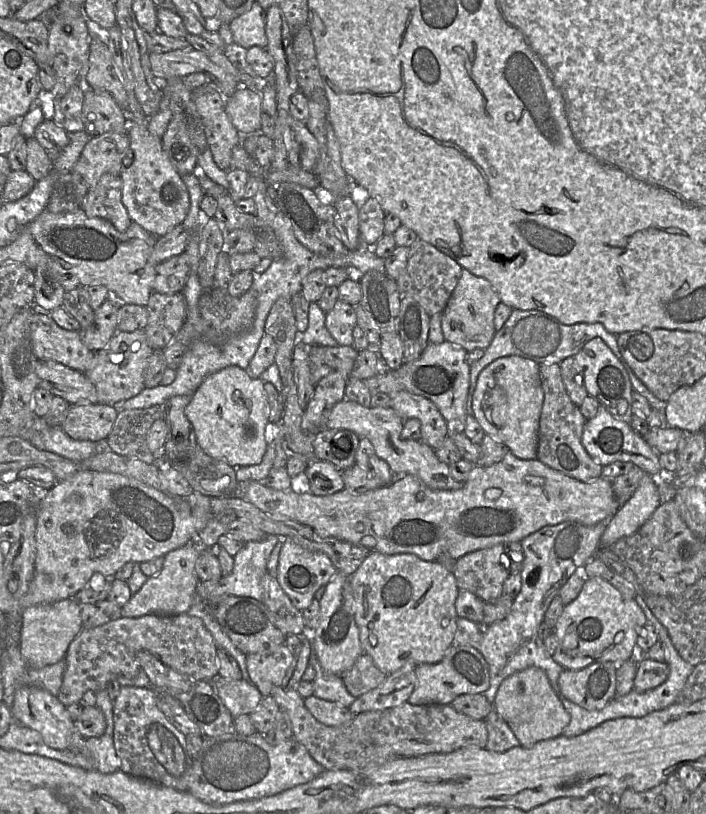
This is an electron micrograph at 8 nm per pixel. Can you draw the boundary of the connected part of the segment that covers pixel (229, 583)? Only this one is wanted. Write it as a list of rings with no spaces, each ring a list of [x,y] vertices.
[[[268,534],[261,541],[248,541],[245,542],[244,547],[234,556],[234,567],[232,572],[227,576],[222,576],[217,581],[200,581],[196,588],[196,594],[192,605],[190,606],[187,613],[191,616],[200,618],[205,627],[210,631],[213,636],[214,642],[217,648],[221,648],[229,652],[233,658],[236,660],[242,678],[249,683],[252,683],[246,667],[246,655],[241,652],[234,644],[231,642],[230,638],[225,634],[225,632],[220,627],[219,623],[214,619],[214,617],[208,611],[208,600],[214,600],[219,596],[243,596],[251,597],[258,601],[263,602],[264,590],[262,586],[262,579],[266,573],[277,577],[277,567],[279,561],[279,555],[283,546],[283,538],[278,535]]]

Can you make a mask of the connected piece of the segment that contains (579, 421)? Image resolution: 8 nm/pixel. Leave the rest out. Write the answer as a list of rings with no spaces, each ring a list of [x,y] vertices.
[[[539,364],[539,371],[541,386],[544,392],[544,400],[539,420],[537,459],[552,469],[558,470],[563,474],[579,481],[588,481],[590,479],[601,477],[603,466],[590,457],[581,442],[586,419],[581,414],[579,407],[571,401],[569,395],[567,394],[561,376],[560,365]]]

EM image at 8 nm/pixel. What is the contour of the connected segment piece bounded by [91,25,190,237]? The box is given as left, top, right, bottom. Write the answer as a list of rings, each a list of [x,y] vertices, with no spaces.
[[[115,25],[109,30],[92,26],[91,33],[97,35],[107,45],[115,64],[116,74],[127,93],[125,119],[133,161],[129,166],[123,166],[119,174],[122,182],[121,201],[132,222],[137,223],[147,232],[162,237],[181,224],[187,216],[190,206],[188,191],[182,176],[179,175],[163,150],[161,139],[152,135],[148,130],[149,118],[144,114],[135,96],[135,82],[127,45],[119,26]]]

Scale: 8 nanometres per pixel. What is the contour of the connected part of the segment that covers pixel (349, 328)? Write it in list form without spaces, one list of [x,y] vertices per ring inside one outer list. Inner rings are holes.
[[[338,300],[326,313],[325,326],[338,345],[353,346],[353,330],[357,325],[355,307]]]

